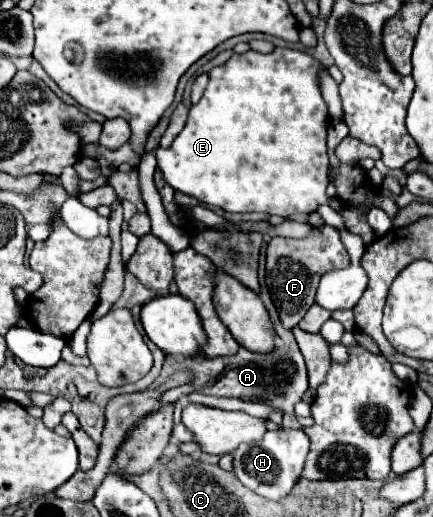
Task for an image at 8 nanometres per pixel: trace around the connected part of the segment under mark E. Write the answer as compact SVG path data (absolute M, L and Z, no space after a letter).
M275 48L271 54L259 54L259 52L245 52L245 54L233 54L223 66L217 66L209 72L209 84L203 94L203 98L191 108L189 120L185 124L185 130L175 138L169 150L157 150L157 166L163 176L163 180L183 194L189 194L197 198L203 204L223 208L225 212L265 212L265 214L277 214L277 216L291 216L291 214L311 214L321 204L331 204L335 210L341 210L341 202L337 198L329 200L325 190L329 184L327 170L329 170L329 156L327 156L327 104L323 102L321 90L319 90L319 68L321 64L311 58L305 52L289 50L289 48Z

